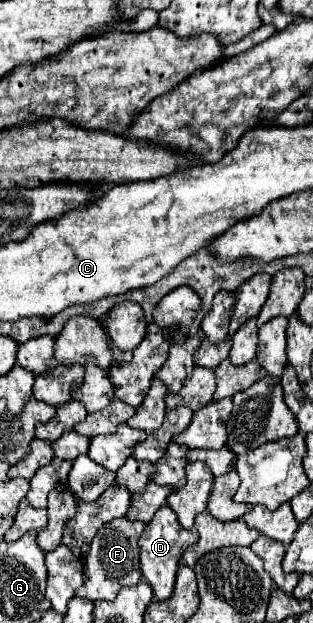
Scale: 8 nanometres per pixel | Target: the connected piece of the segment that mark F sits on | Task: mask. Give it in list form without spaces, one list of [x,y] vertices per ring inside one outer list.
[[[126,518],[112,520],[96,532],[88,556],[84,558],[84,584],[76,590],[78,598],[86,598],[90,602],[96,600],[114,600],[116,592],[124,586],[134,586],[140,582],[140,548],[138,538],[144,530],[142,522],[130,522]]]

